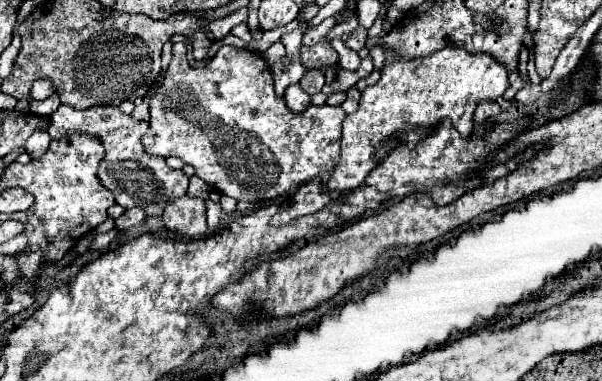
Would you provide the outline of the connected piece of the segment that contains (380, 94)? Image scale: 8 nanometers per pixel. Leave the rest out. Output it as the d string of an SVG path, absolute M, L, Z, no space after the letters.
M455 47L441 49L441 51L437 51L429 57L421 57L421 59L397 59L397 55L389 53L385 59L385 65L381 69L381 79L361 93L359 109L355 113L347 115L343 121L341 159L335 165L333 173L327 181L327 189L329 191L357 189L365 181L365 177L371 173L371 169L375 169L379 165L379 161L383 161L383 157L387 157L399 145L407 145L409 149L415 149L417 143L429 139L437 131L437 125L445 117L451 119L453 127L463 137L471 137L473 127L475 127L475 123L473 123L475 107L483 101L495 101L497 97L501 97L505 93L507 87L509 87L507 69L501 63L497 63L493 57L483 55L483 53L471 55L471 53L467 53L463 49L455 49Z

